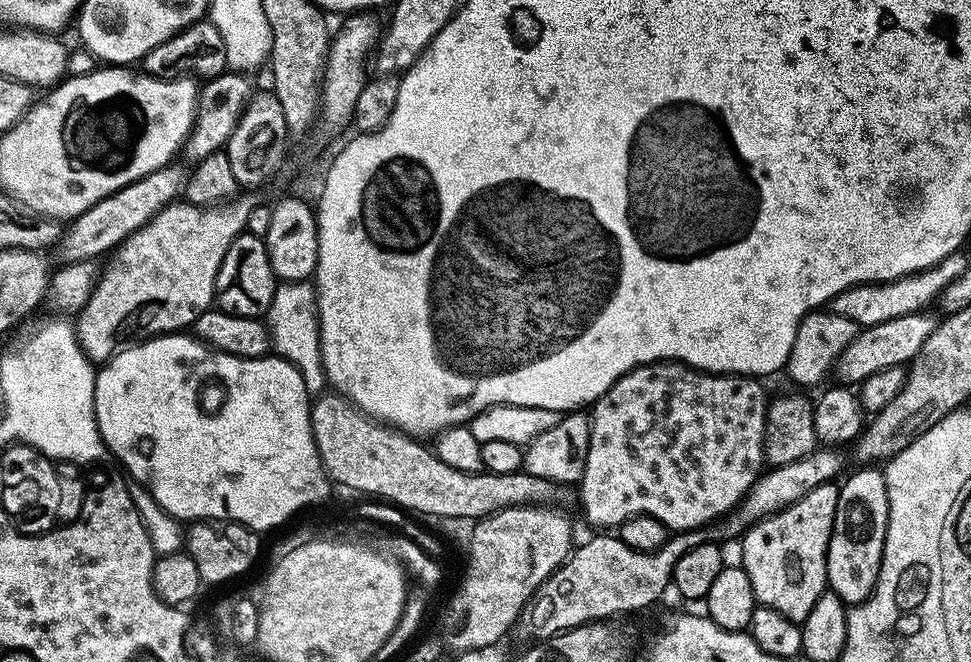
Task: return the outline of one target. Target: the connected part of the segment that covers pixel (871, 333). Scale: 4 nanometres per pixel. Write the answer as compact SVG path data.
M926 315L894 318L893 321L863 329L836 363L835 379L840 379L837 381L844 386L863 386L874 374L882 374L882 370L911 365L938 326L938 320Z

